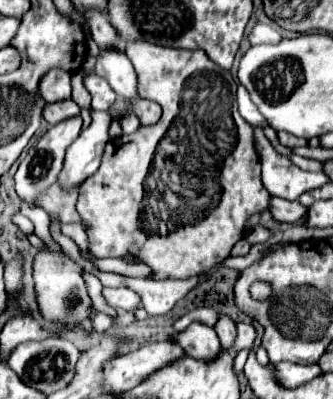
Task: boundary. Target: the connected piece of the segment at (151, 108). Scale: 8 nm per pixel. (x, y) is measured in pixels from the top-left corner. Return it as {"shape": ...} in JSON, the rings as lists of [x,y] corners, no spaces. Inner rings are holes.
{"shape":[[[136,97],[134,101],[126,101],[128,109],[144,123],[144,125],[152,125],[160,119],[162,115],[162,109],[156,101],[150,101],[150,99],[144,99],[144,97]]]}

